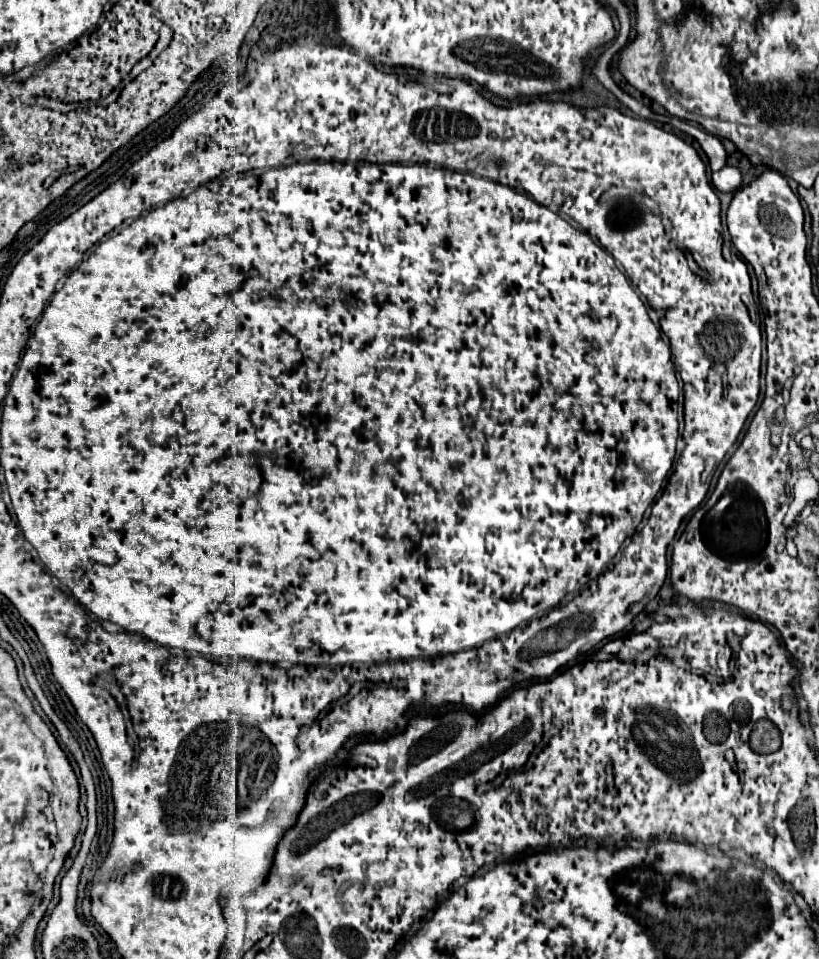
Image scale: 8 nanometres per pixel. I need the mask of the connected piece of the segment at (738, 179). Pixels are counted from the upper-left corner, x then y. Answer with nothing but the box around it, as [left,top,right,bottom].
[713,165,743,193]

